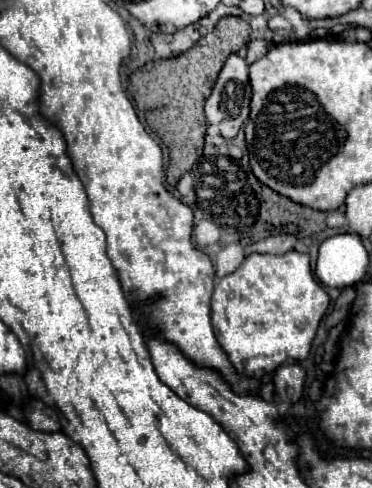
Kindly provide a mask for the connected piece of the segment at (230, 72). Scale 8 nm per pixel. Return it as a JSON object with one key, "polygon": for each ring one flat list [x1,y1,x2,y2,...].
{"polygon":[[232,54,220,74,218,74,218,80,212,88,212,94,210,98,206,100,206,106,204,106,204,112,206,112,206,124,214,124,218,126,220,134,224,138,234,138,240,128,244,126,244,122,248,120,248,112,250,112,250,82,248,82,248,64,244,58]]}

